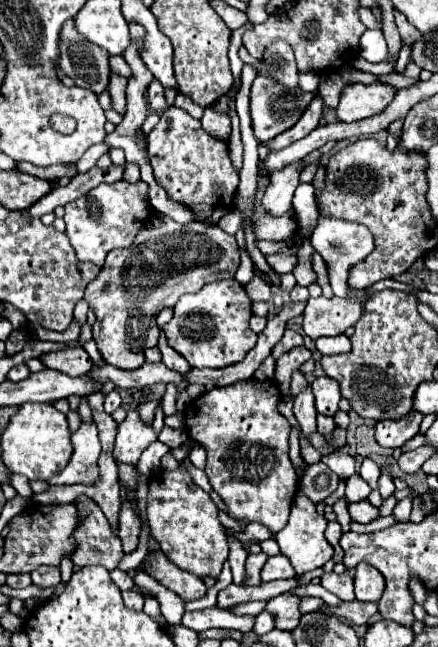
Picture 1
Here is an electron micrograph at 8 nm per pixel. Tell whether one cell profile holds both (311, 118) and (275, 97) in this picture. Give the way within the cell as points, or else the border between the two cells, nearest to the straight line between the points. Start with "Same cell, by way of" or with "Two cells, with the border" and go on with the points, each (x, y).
Two cells, with the border (265, 143), (277, 138), (278, 134), (283, 134), (286, 130), (292, 128), (302, 117), (312, 98), (317, 94)

